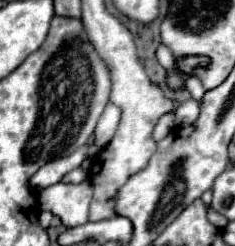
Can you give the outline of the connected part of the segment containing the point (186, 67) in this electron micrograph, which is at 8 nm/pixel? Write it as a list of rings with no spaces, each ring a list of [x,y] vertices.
[[[187,56],[187,58],[177,58],[177,66],[187,72],[187,74],[193,74],[193,68],[197,64],[207,64],[209,60],[205,60],[203,56]]]

